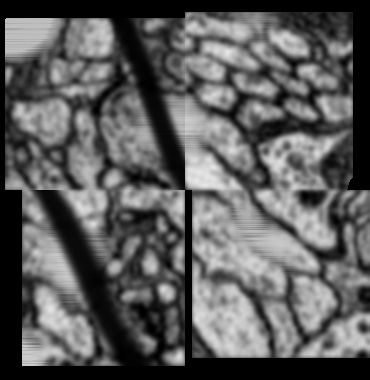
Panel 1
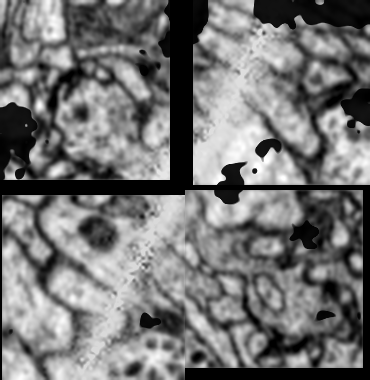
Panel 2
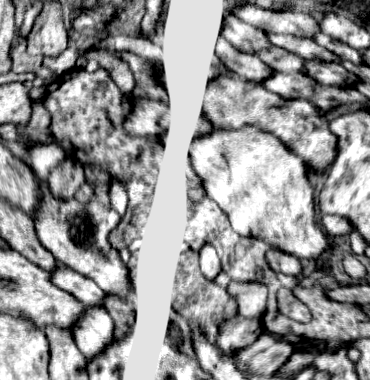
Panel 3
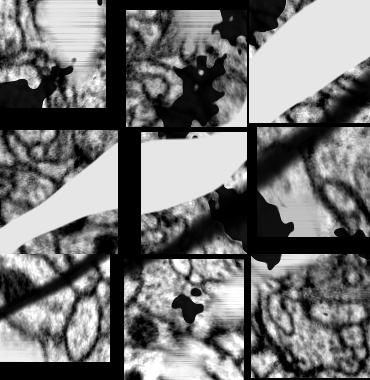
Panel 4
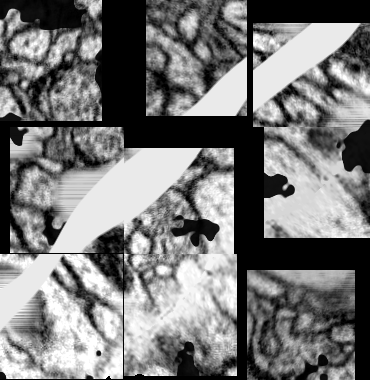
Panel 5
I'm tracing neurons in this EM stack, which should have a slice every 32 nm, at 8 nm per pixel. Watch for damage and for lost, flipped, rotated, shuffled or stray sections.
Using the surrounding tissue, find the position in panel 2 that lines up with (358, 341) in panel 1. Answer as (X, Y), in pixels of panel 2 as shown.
(147, 358)

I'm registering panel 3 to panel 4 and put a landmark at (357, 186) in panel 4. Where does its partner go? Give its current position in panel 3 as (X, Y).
(356, 215)

